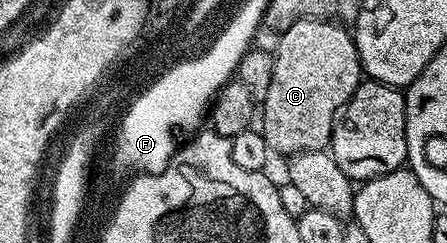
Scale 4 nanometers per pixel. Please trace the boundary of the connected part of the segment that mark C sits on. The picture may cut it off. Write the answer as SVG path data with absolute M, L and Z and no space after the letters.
M304 18L300 22L295 22L289 30L283 31L279 35L280 43L274 46L274 80L270 80L270 92L266 92L266 96L262 99L262 118L264 114L264 126L262 125L262 133L269 151L276 150L283 156L291 156L301 154L302 152L310 152L311 150L324 150L331 143L332 129L336 126L336 120L341 110L347 102L354 96L354 92L359 88L362 81L362 71L360 69L360 57L356 51L356 39L351 33L348 34L343 25L337 24L331 20L323 18Z

